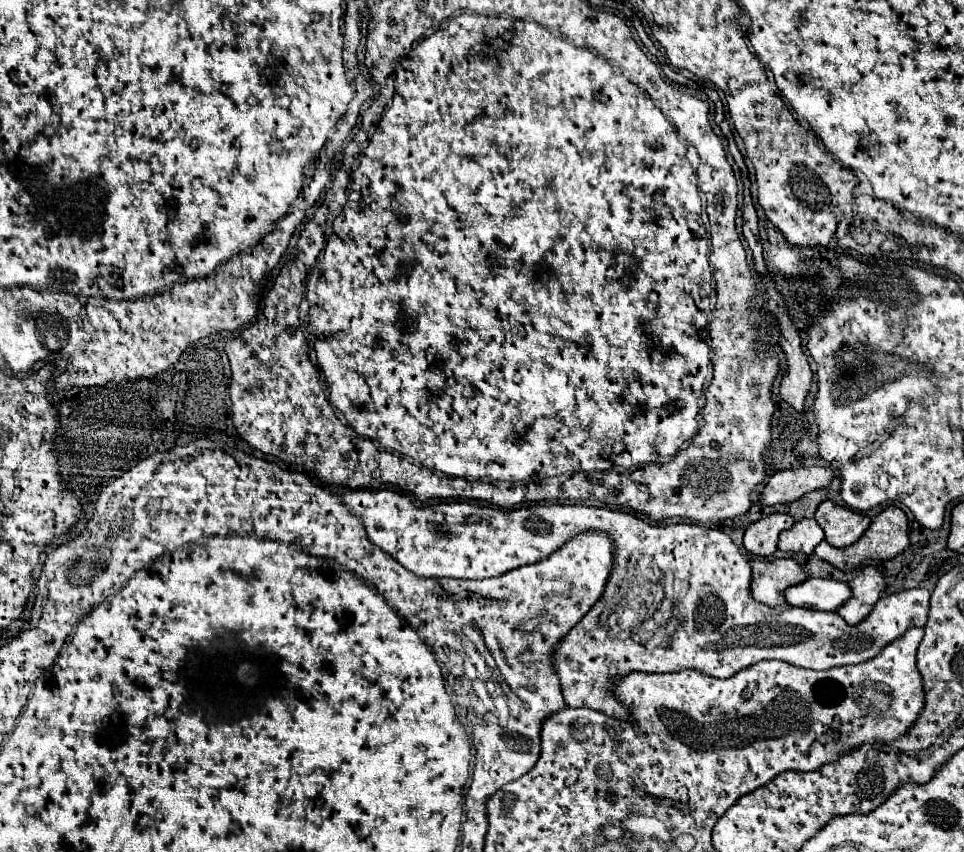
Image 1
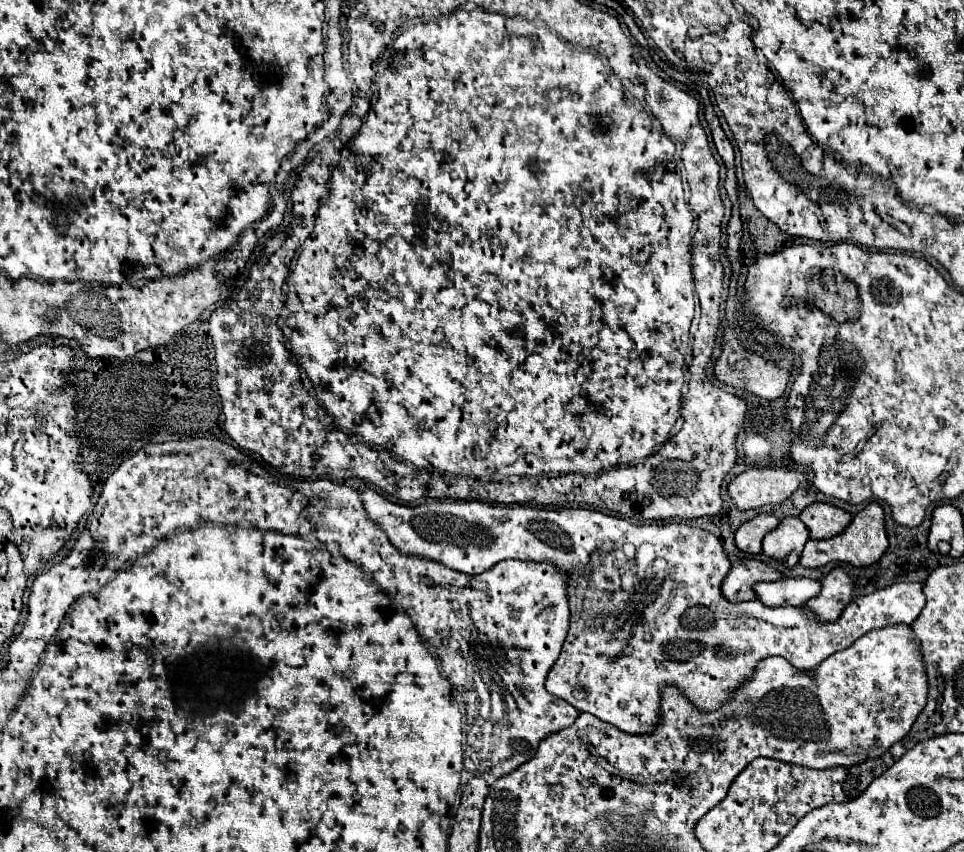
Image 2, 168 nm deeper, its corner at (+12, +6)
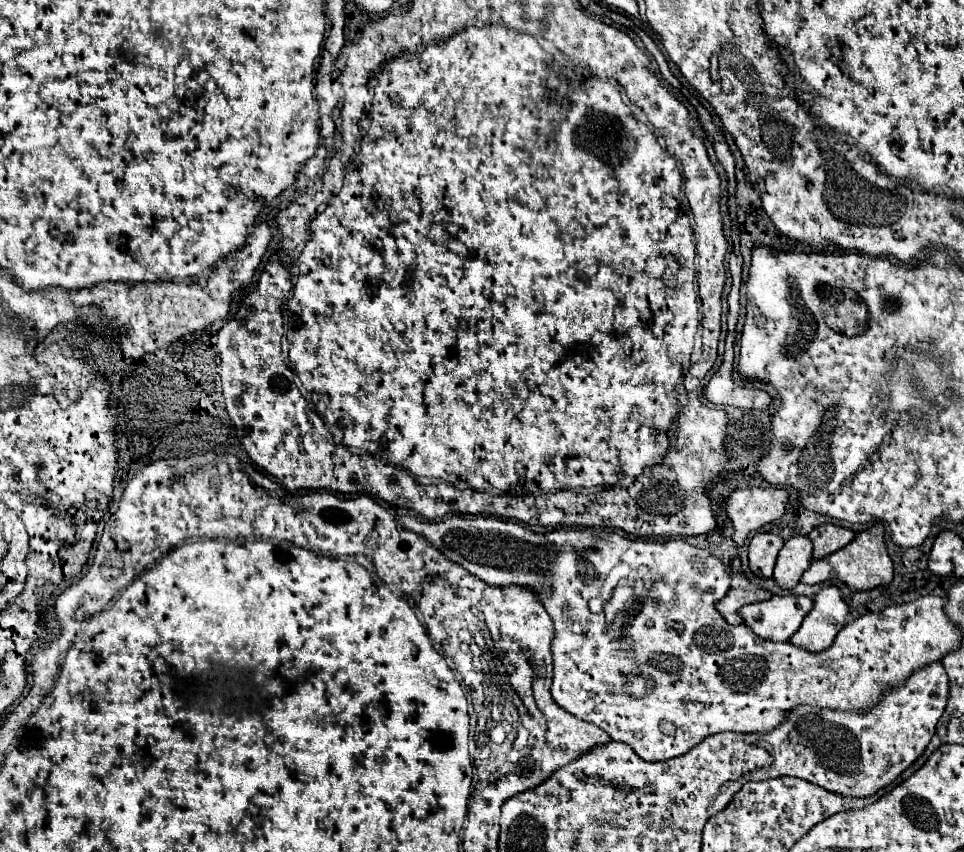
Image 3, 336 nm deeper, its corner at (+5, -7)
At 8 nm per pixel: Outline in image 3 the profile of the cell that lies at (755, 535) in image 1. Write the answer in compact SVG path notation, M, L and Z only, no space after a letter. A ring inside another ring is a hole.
M756 534L750 540L748 548L748 560L750 560L750 570L758 578L772 578L772 570L776 564L776 556L780 548L784 546L784 540L774 534Z

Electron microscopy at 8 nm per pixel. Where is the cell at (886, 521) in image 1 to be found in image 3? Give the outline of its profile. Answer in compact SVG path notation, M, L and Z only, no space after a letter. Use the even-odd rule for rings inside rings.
M874 524L866 532L860 532L842 550L826 556L822 560L814 560L810 564L810 568L802 574L800 582L804 582L804 584L818 584L820 580L838 578L852 590L872 590L876 586L890 584L892 576L894 576L894 570L892 570L892 562L890 562L890 556L886 552L886 544L884 544L884 526L882 524Z

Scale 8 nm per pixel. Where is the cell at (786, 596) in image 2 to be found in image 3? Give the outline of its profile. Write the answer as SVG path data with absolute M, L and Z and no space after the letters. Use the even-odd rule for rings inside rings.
M772 596L770 600L740 608L740 618L756 636L772 642L786 642L800 628L812 604L808 596Z

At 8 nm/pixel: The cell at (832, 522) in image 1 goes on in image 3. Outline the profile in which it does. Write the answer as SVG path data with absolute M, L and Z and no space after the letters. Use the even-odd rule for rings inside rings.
M820 524L816 526L810 536L808 536L814 544L814 560L820 560L840 548L844 548L848 542L852 542L854 532L842 526L834 526L834 524Z

